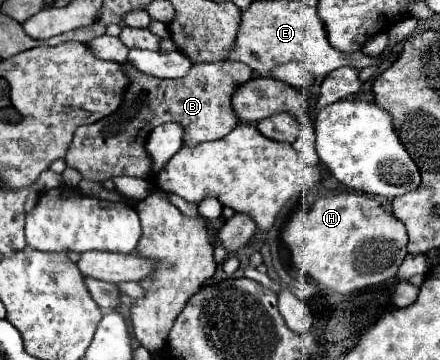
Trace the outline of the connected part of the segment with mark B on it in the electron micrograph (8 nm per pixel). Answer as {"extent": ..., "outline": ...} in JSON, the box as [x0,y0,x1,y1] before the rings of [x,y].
{"extent":[66,60,252,182],"outline":[[[222,60],[195,63],[184,78],[176,80],[146,76],[136,68],[132,68],[128,76],[132,82],[126,90],[122,106],[112,116],[96,124],[80,126],[74,132],[66,162],[88,180],[104,182],[120,174],[144,178],[150,170],[144,142],[150,130],[158,124],[180,124],[184,128],[184,146],[196,146],[200,142],[224,138],[236,126],[236,116],[230,108],[230,94],[234,94],[234,90],[244,84],[244,80],[252,78],[252,70],[240,62]]]}

